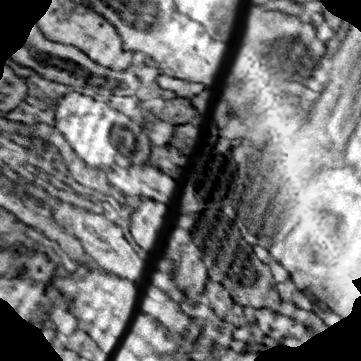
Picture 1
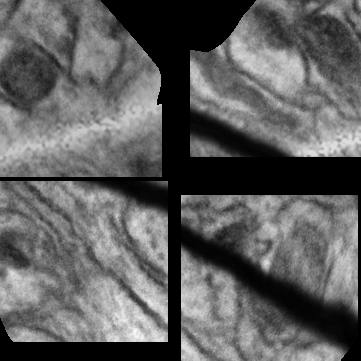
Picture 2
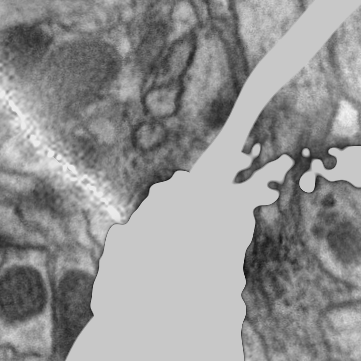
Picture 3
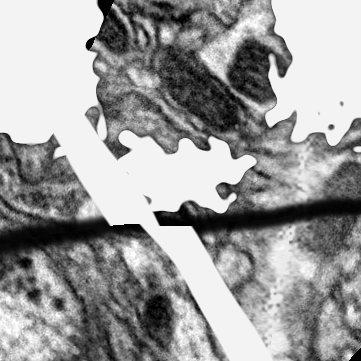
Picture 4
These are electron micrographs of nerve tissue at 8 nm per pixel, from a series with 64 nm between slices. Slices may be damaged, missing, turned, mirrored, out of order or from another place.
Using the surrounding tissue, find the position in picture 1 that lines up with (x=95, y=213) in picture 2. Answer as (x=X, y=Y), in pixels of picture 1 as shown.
(x=104, y=232)

